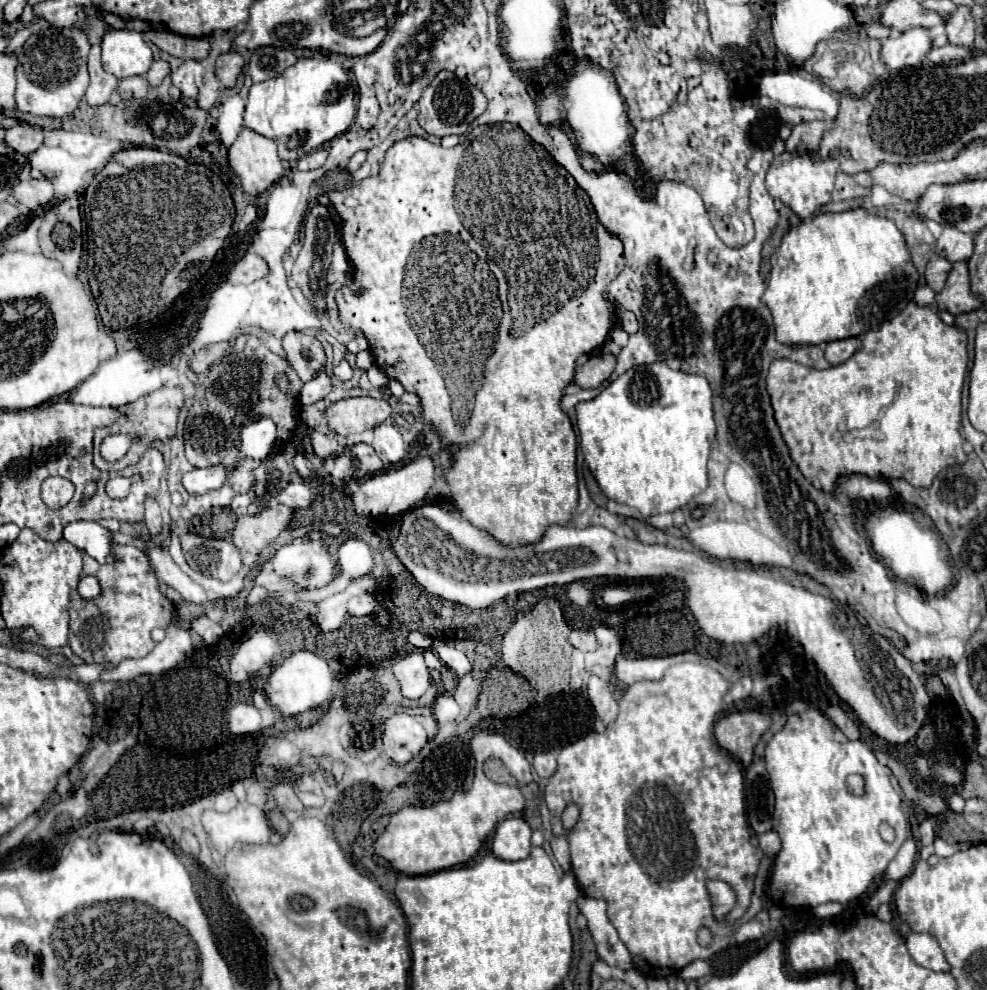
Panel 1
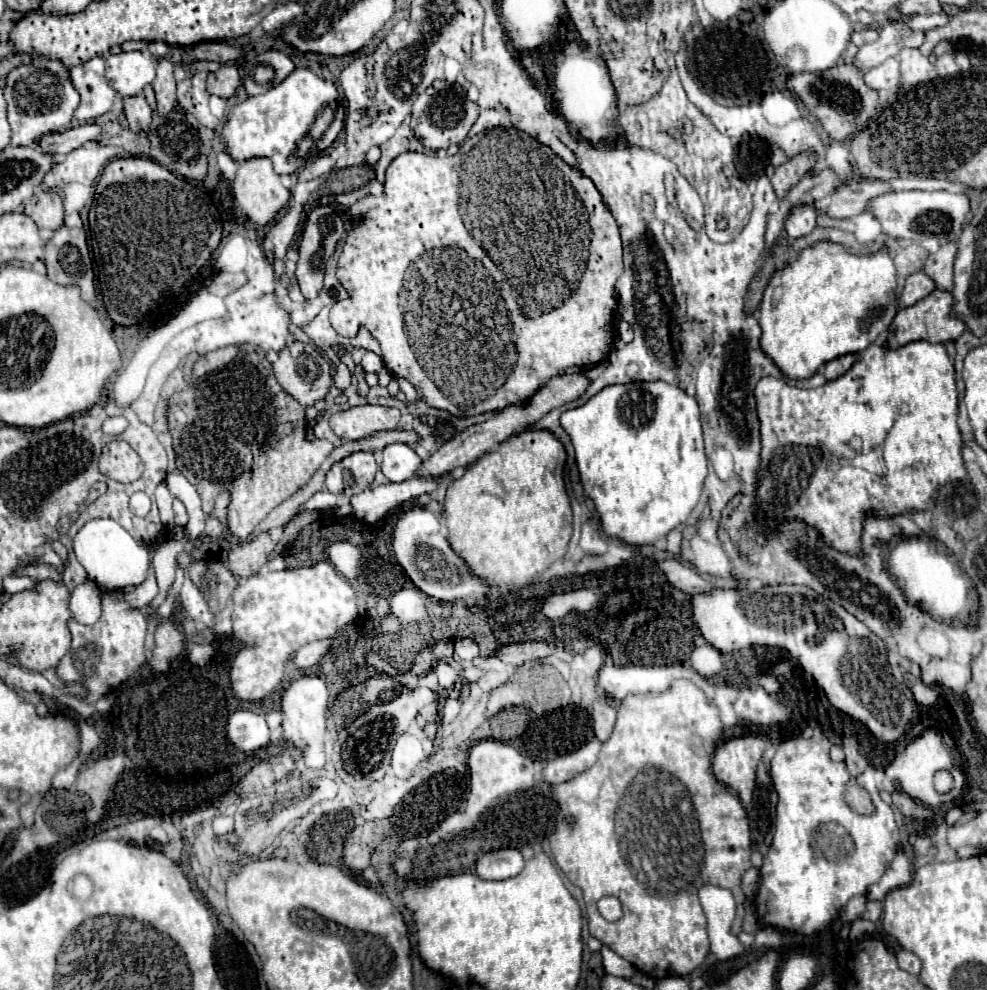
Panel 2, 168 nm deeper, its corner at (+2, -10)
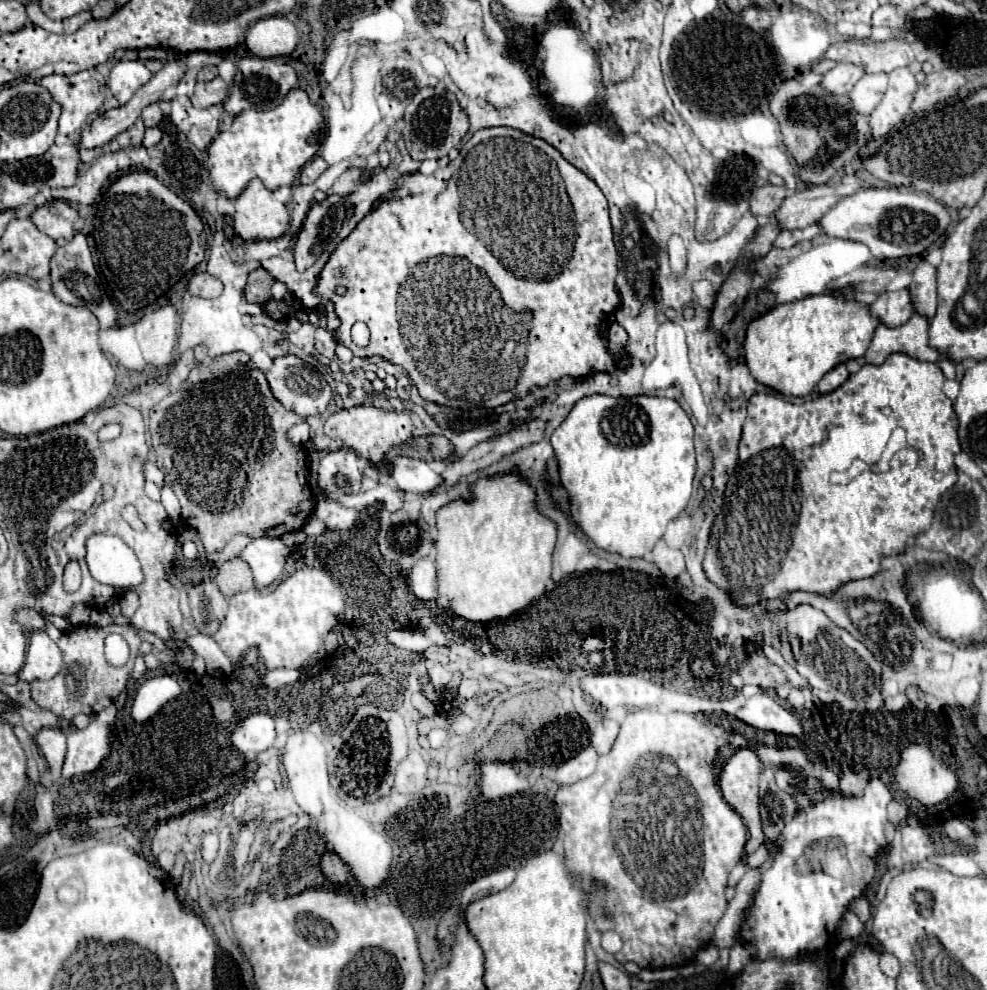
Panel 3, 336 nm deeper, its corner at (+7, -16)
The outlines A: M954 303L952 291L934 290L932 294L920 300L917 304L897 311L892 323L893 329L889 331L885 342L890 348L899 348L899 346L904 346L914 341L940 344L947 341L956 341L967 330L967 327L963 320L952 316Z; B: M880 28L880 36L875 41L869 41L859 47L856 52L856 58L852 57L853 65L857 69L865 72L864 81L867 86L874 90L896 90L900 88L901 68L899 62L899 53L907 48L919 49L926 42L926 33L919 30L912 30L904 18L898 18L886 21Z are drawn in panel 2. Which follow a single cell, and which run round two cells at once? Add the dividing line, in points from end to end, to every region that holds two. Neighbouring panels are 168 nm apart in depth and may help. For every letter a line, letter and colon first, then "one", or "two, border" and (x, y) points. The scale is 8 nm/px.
A: one
B: two, border (897, 58), (895, 56), (888, 57), (865, 73)

